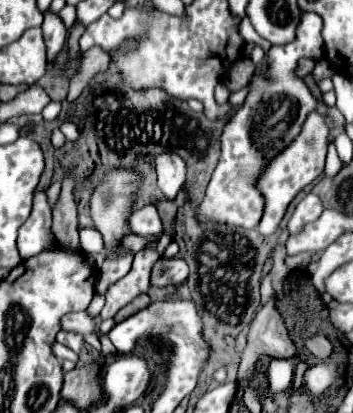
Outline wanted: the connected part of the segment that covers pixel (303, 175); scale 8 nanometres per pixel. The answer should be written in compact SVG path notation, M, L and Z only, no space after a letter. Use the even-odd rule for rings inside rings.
M312 112L308 116L308 122L304 124L304 130L300 132L300 138L296 138L296 142L292 142L292 146L288 146L284 154L278 154L278 158L272 160L272 166L264 170L264 178L260 180L260 190L266 196L266 210L264 210L264 218L258 224L260 234L272 236L278 230L286 214L286 208L296 198L296 194L304 190L308 184L312 184L322 174L326 150L330 144L328 134L330 134L330 128L326 124L326 118L318 112Z

